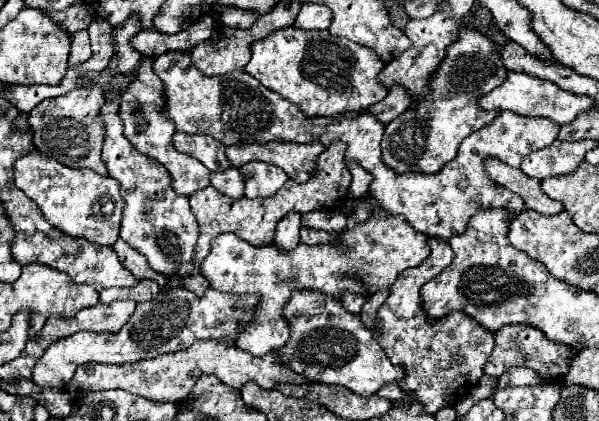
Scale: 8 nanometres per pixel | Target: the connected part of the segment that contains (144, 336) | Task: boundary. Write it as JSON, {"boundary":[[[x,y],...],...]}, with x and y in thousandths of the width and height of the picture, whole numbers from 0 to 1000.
{"boundary":[[[270,686],[254,715],[227,720],[227,739],[217,762],[194,791],[147,791],[134,786],[127,796],[97,805],[77,838],[60,857],[53,881],[53,905],[67,919],[110,919],[124,895],[130,867],[140,862],[220,862],[234,853],[254,853],[267,838],[294,838],[314,829],[324,810],[361,805],[374,815],[391,815],[401,781],[424,758],[431,724],[427,701],[381,701],[361,686],[347,686],[337,705],[324,705],[314,724],[307,753],[307,691],[304,686]]]}

